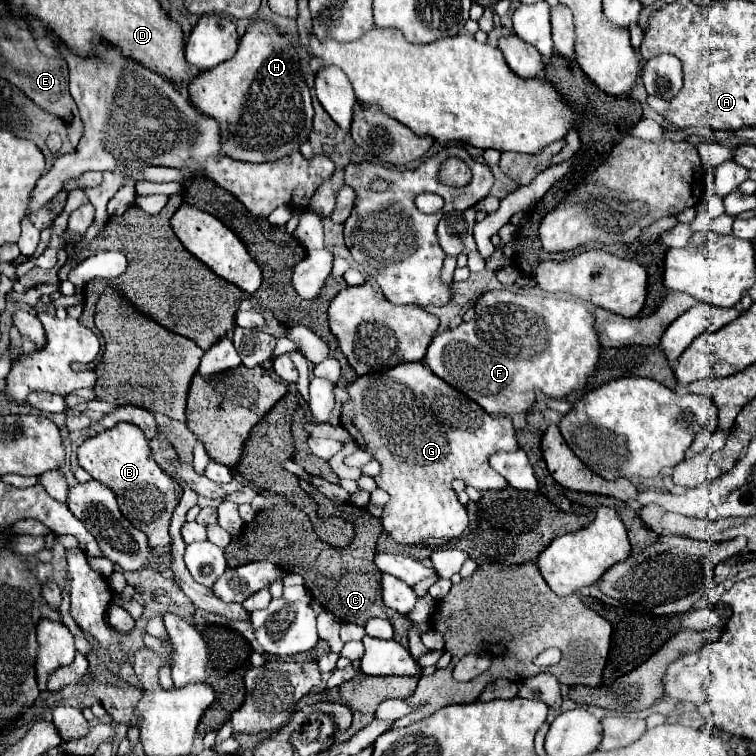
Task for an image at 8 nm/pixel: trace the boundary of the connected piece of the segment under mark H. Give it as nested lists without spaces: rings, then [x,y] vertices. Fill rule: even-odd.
[[[250,24],[234,58],[212,72],[198,74],[188,84],[190,104],[220,124],[222,154],[252,164],[284,158],[308,140],[312,132],[312,100],[298,66],[296,42],[282,38],[272,24]],[[248,94],[248,98],[246,98]]]

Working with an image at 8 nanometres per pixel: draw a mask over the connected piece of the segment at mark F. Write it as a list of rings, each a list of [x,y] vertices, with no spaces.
[[[490,290],[478,298],[476,316],[470,322],[462,322],[460,326],[434,336],[424,364],[446,384],[478,402],[488,414],[526,412],[534,404],[536,388],[548,398],[566,398],[570,392],[578,392],[586,386],[600,360],[600,340],[594,324],[594,312],[574,300]]]

